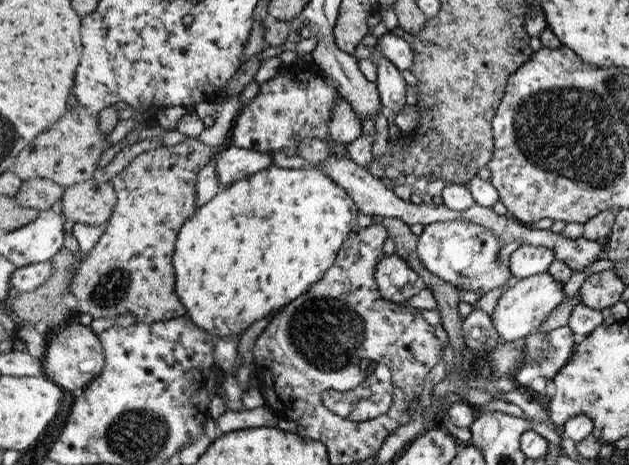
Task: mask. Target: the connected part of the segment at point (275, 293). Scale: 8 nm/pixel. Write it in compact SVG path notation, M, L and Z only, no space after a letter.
M272 165L266 170L223 187L210 201L200 206L196 215L192 214L191 216L192 223L188 223L188 227L184 227L184 231L179 231L180 243L175 245L175 275L180 275L180 279L175 279L175 291L180 291L180 299L184 299L184 306L188 307L187 317L192 320L192 323L196 323L200 329L207 331L210 335L230 337L247 330L254 321L264 319L272 311L280 311L283 308L282 305L291 303L294 299L299 298L302 293L306 294L314 283L324 278L327 270L334 265L348 234L354 229L354 225L357 225L358 209L356 209L355 200L347 194L347 191L330 176L326 176L322 170L309 166L301 169L281 169Z

